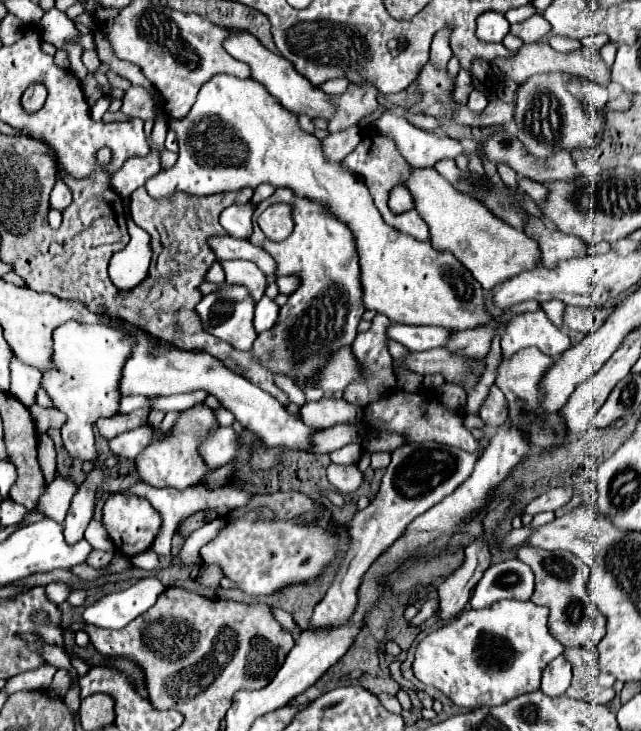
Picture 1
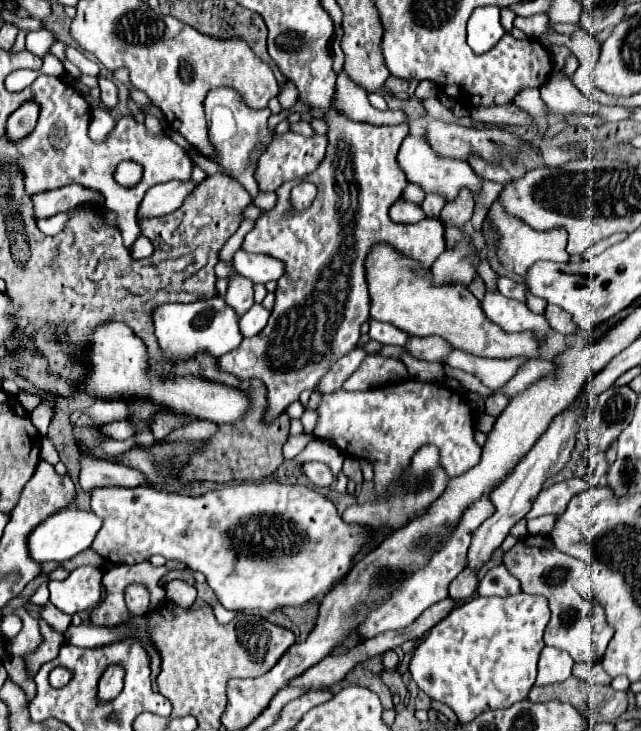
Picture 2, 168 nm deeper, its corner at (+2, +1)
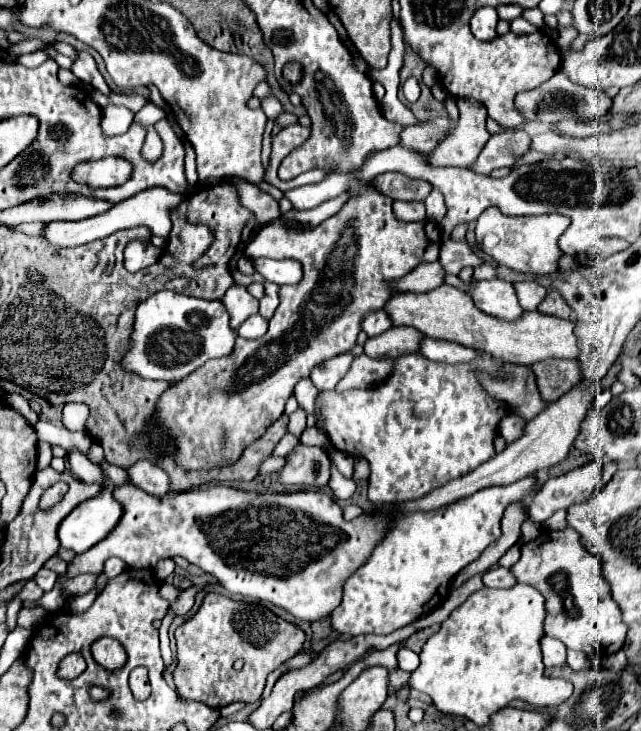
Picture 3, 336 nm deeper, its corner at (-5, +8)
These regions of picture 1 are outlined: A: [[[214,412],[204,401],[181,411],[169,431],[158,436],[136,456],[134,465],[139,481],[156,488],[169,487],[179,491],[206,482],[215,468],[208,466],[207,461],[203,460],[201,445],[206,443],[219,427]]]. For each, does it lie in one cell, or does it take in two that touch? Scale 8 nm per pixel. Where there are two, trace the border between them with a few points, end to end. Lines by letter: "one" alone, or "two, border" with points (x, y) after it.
A: one

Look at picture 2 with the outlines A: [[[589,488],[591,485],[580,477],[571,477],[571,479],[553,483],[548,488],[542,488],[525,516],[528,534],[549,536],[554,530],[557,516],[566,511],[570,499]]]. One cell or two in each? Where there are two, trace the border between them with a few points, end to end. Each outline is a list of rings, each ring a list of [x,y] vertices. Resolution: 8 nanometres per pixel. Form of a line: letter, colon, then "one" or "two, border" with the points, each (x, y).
A: two, border (556, 516), (554, 514), (542, 514), (527, 520)

